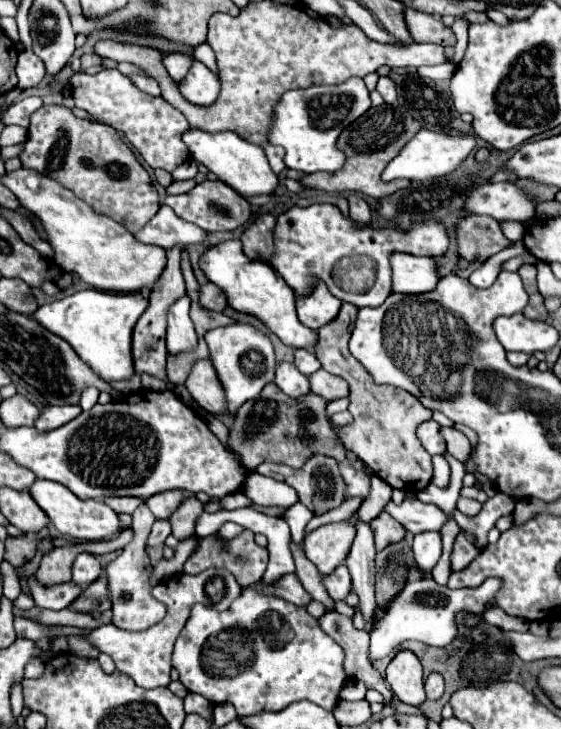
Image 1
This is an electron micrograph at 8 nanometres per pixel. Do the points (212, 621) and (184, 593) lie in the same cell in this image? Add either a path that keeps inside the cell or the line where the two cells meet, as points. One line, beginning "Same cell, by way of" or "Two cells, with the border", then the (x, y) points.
Two cells, with the border (176, 641), (189, 620), (192, 608), (196, 604), (203, 604), (205, 607), (221, 612), (227, 610), (231, 603), (241, 594)

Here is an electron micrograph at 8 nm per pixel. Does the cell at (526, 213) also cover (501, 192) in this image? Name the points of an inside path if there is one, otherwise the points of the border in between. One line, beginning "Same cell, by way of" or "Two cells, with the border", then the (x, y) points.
Same cell, by way of (514, 199)

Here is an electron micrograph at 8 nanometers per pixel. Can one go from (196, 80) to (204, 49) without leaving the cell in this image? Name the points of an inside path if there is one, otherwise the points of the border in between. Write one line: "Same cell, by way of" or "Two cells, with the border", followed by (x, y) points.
Two cells, with the border (194, 60), (200, 61), (200, 63), (206, 65), (208, 69), (216, 73), (216, 75), (218, 75)

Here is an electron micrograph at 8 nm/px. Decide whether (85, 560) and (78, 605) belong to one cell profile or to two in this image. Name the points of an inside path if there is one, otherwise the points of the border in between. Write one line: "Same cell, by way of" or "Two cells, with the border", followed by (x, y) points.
Two cells, with the border (83, 587), (89, 586), (91, 583), (93, 583), (93, 581), (96, 581), (100, 576), (104, 574)

